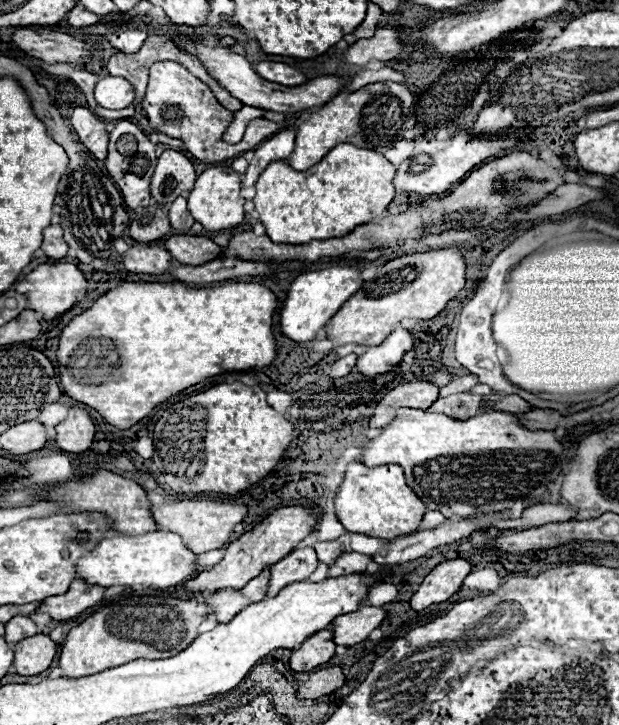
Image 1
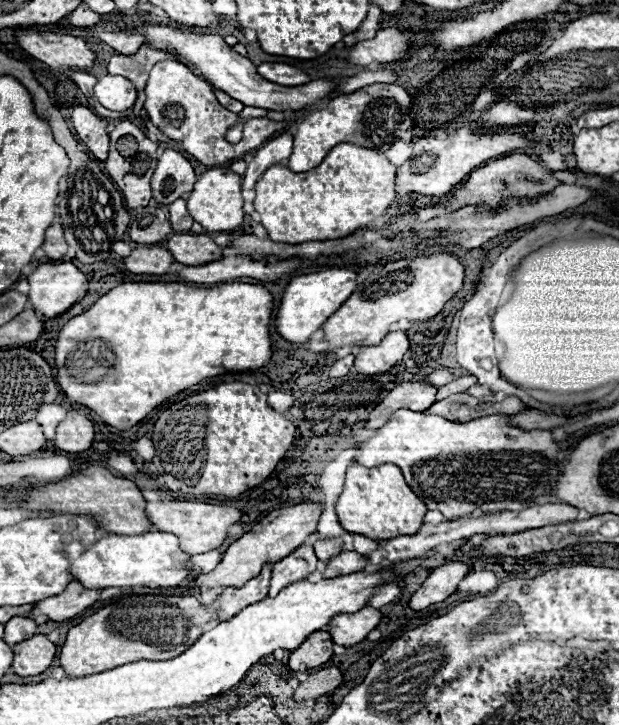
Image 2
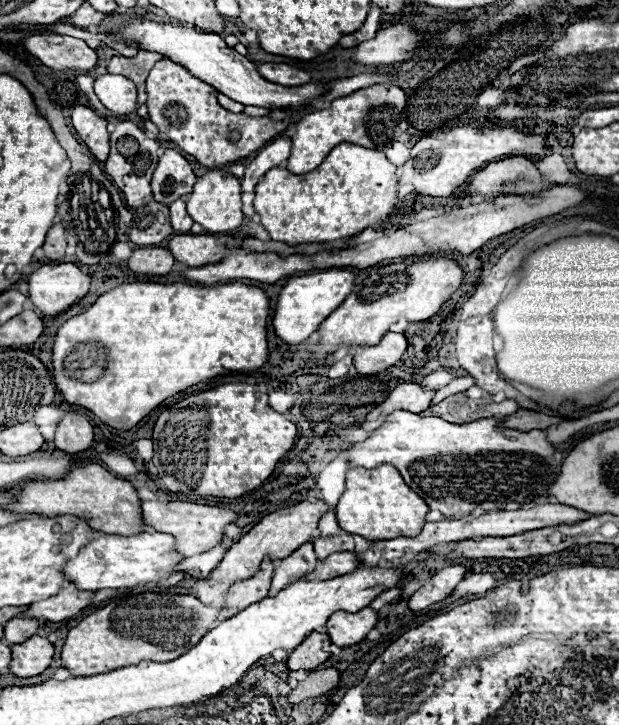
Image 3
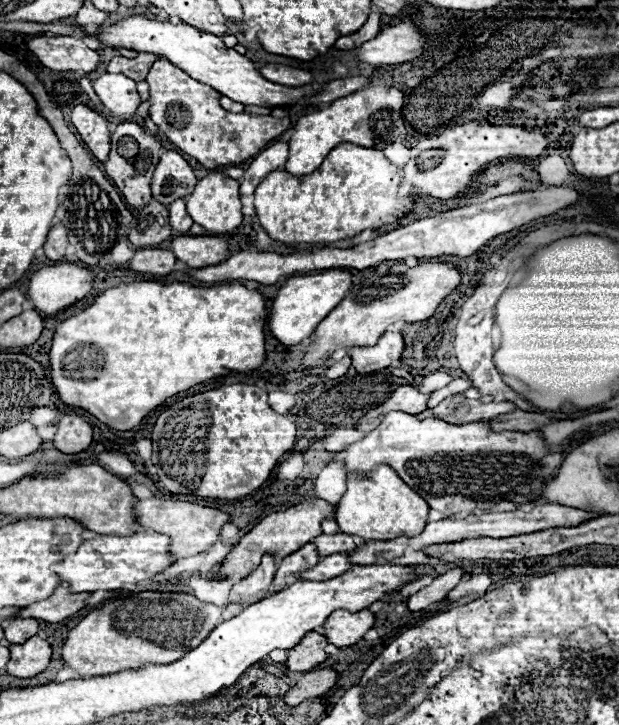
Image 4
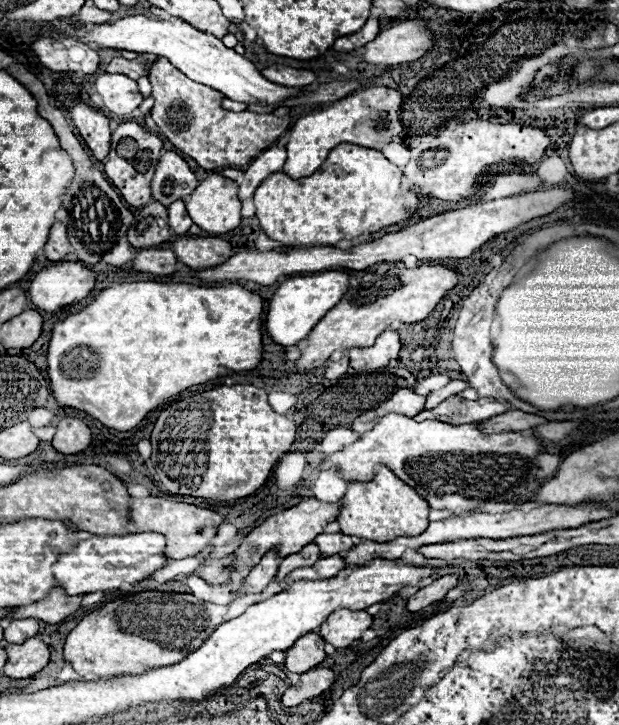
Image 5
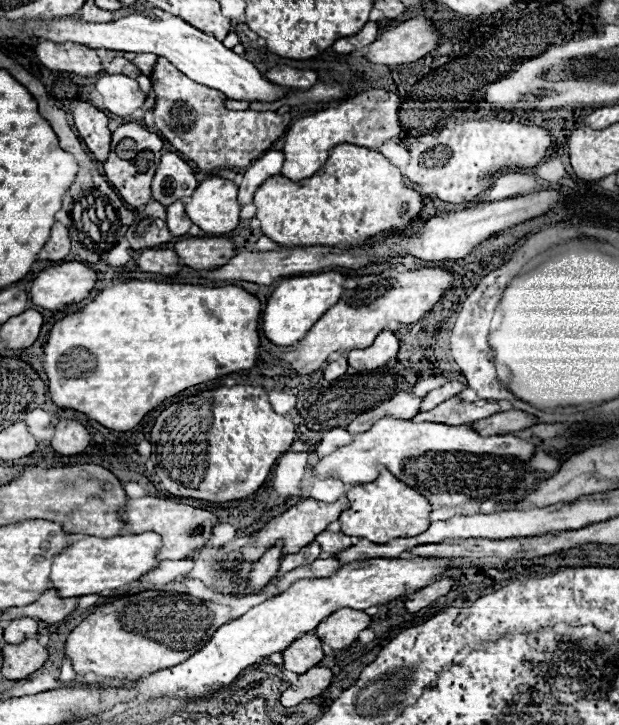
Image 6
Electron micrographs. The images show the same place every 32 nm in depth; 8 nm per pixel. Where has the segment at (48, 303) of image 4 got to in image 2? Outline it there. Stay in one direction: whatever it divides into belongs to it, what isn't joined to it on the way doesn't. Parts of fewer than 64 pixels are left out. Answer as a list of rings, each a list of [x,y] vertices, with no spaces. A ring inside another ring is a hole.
[[[40,264],[30,276],[28,300],[44,318],[54,318],[72,308],[88,292],[88,276],[74,264]]]

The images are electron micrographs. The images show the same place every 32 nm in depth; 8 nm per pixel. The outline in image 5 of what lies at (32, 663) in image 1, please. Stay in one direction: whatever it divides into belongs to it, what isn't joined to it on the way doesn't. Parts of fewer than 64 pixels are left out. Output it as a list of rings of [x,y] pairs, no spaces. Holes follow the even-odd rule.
[[[38,636],[28,638],[24,644],[8,644],[8,662],[4,674],[10,678],[32,678],[50,660],[50,648]]]

